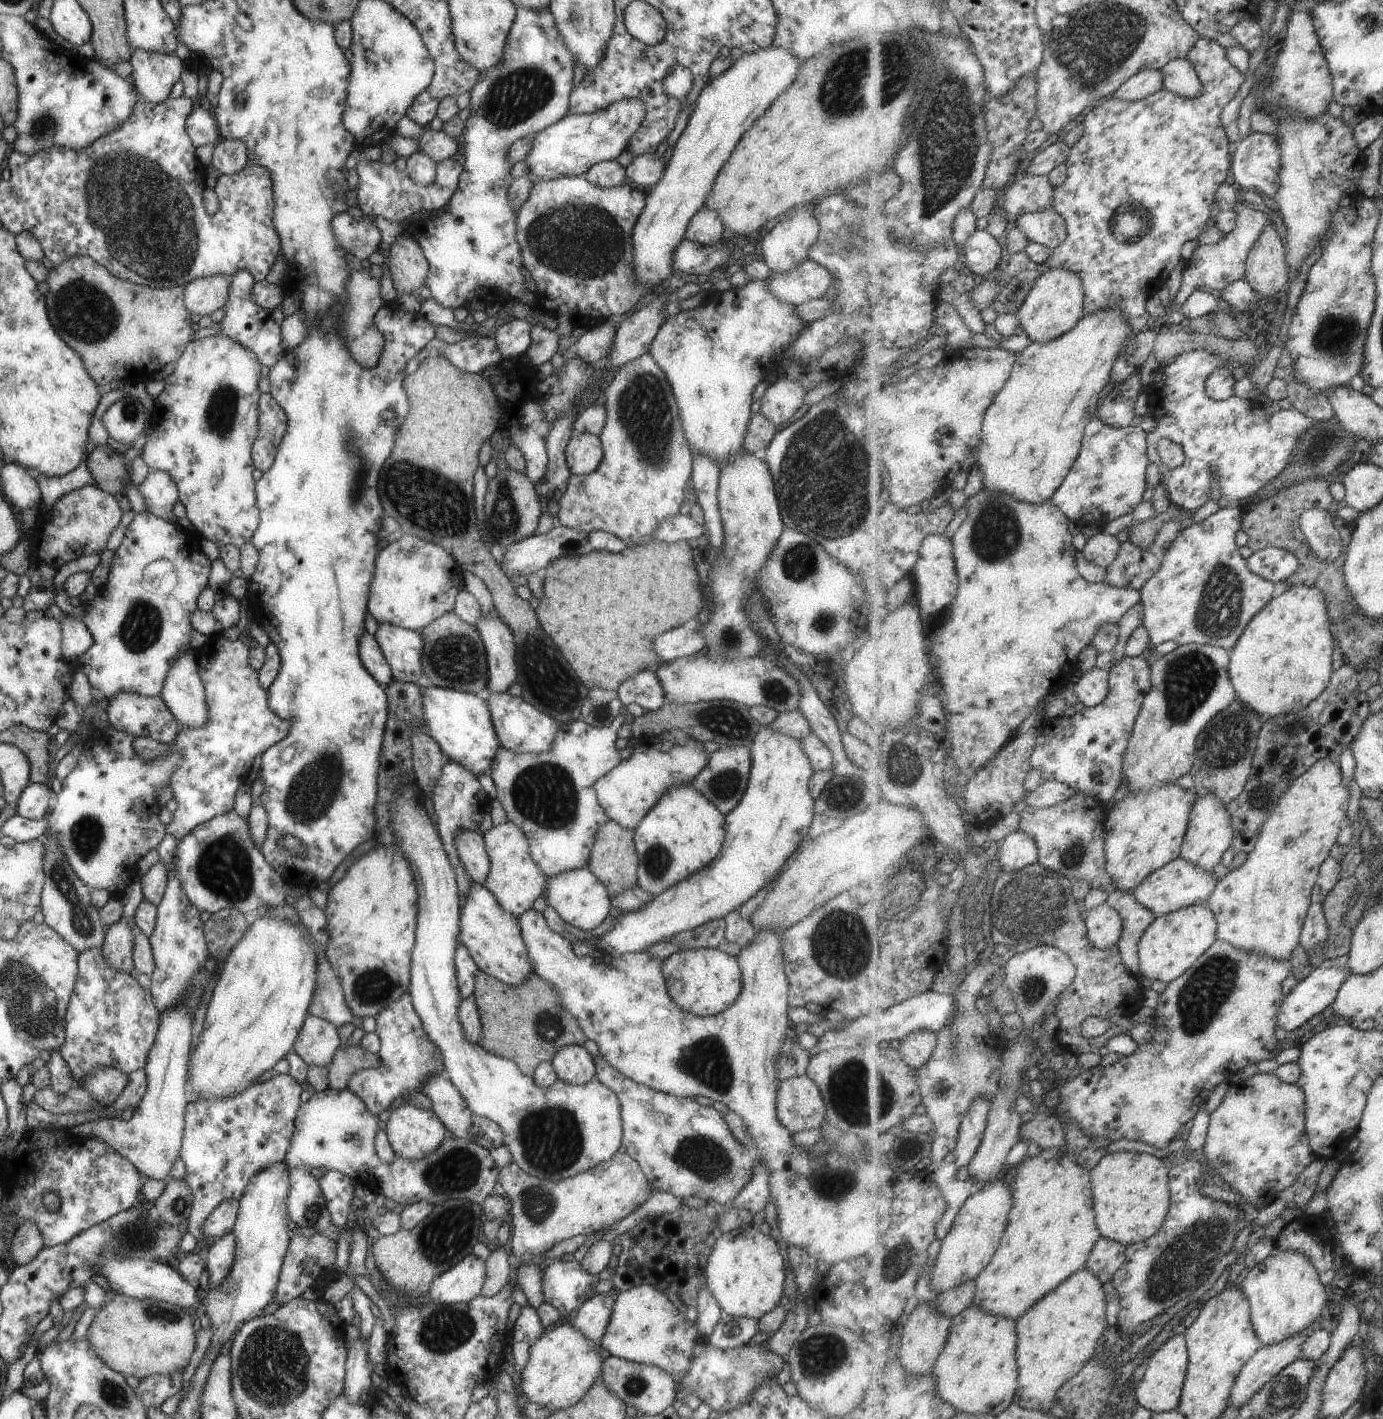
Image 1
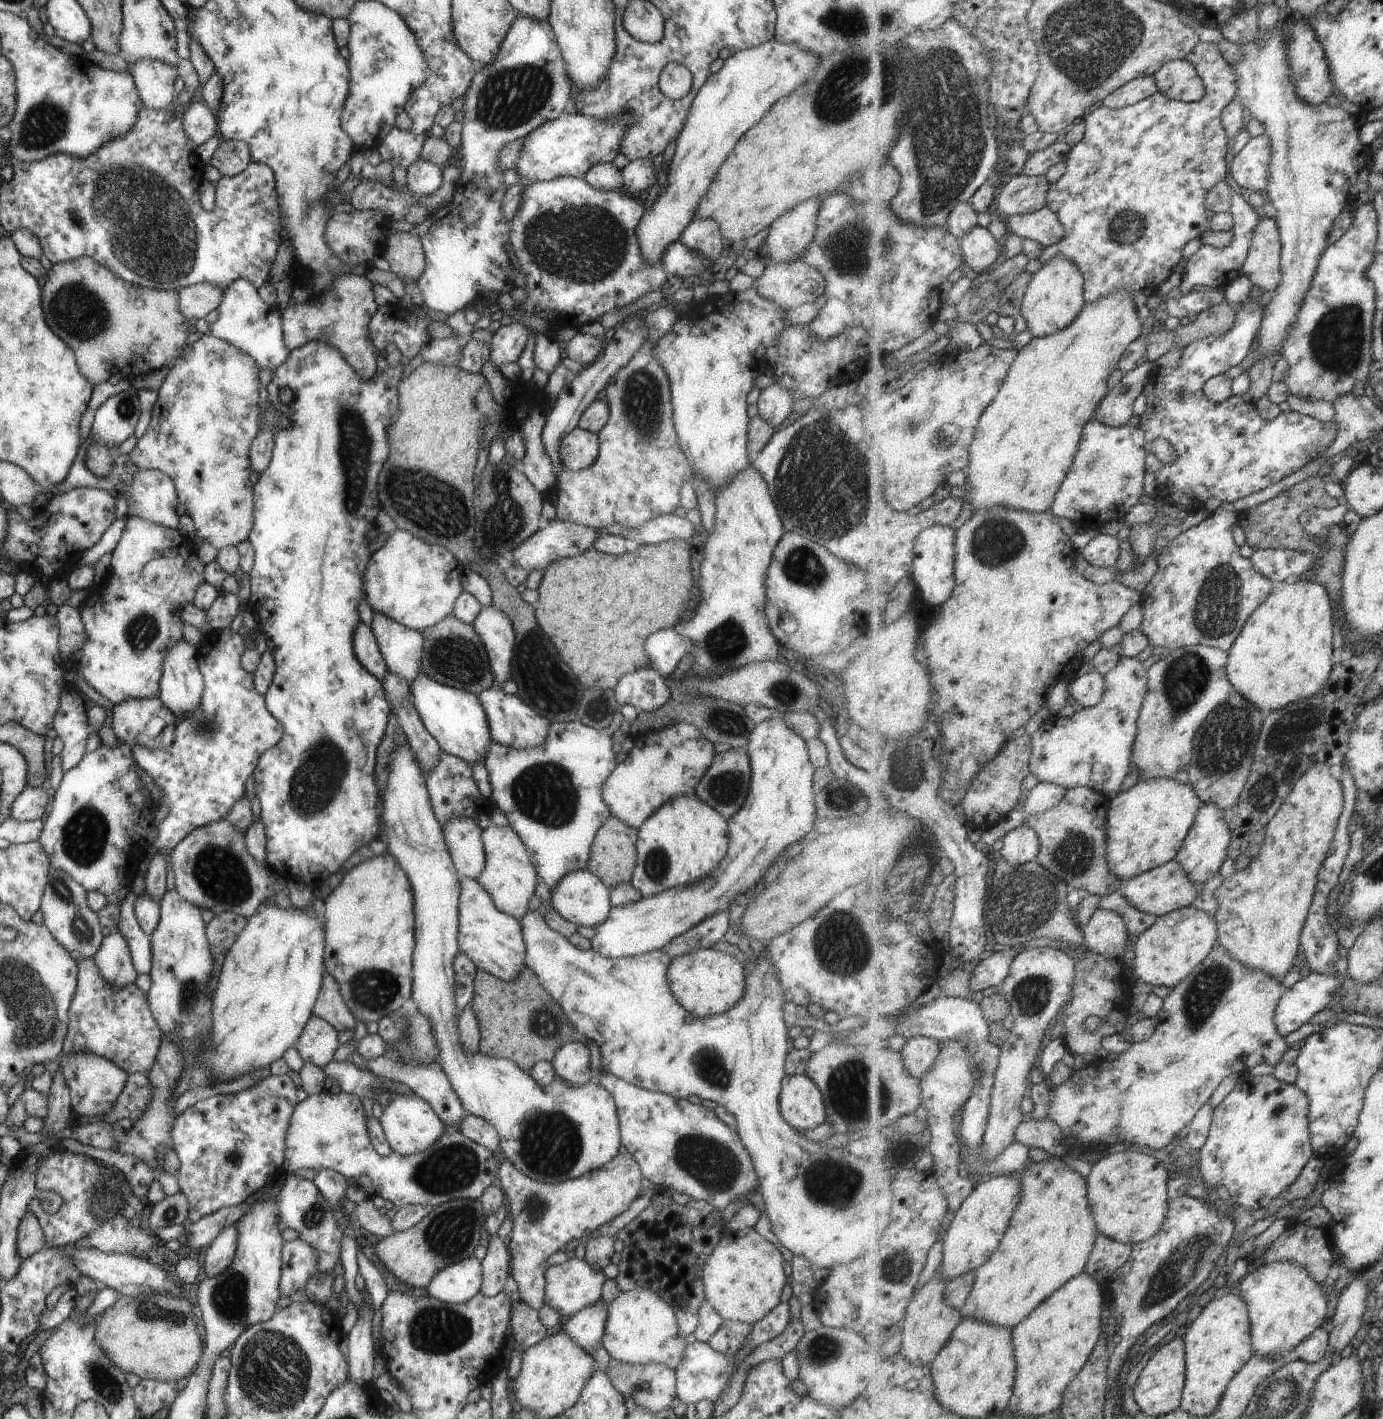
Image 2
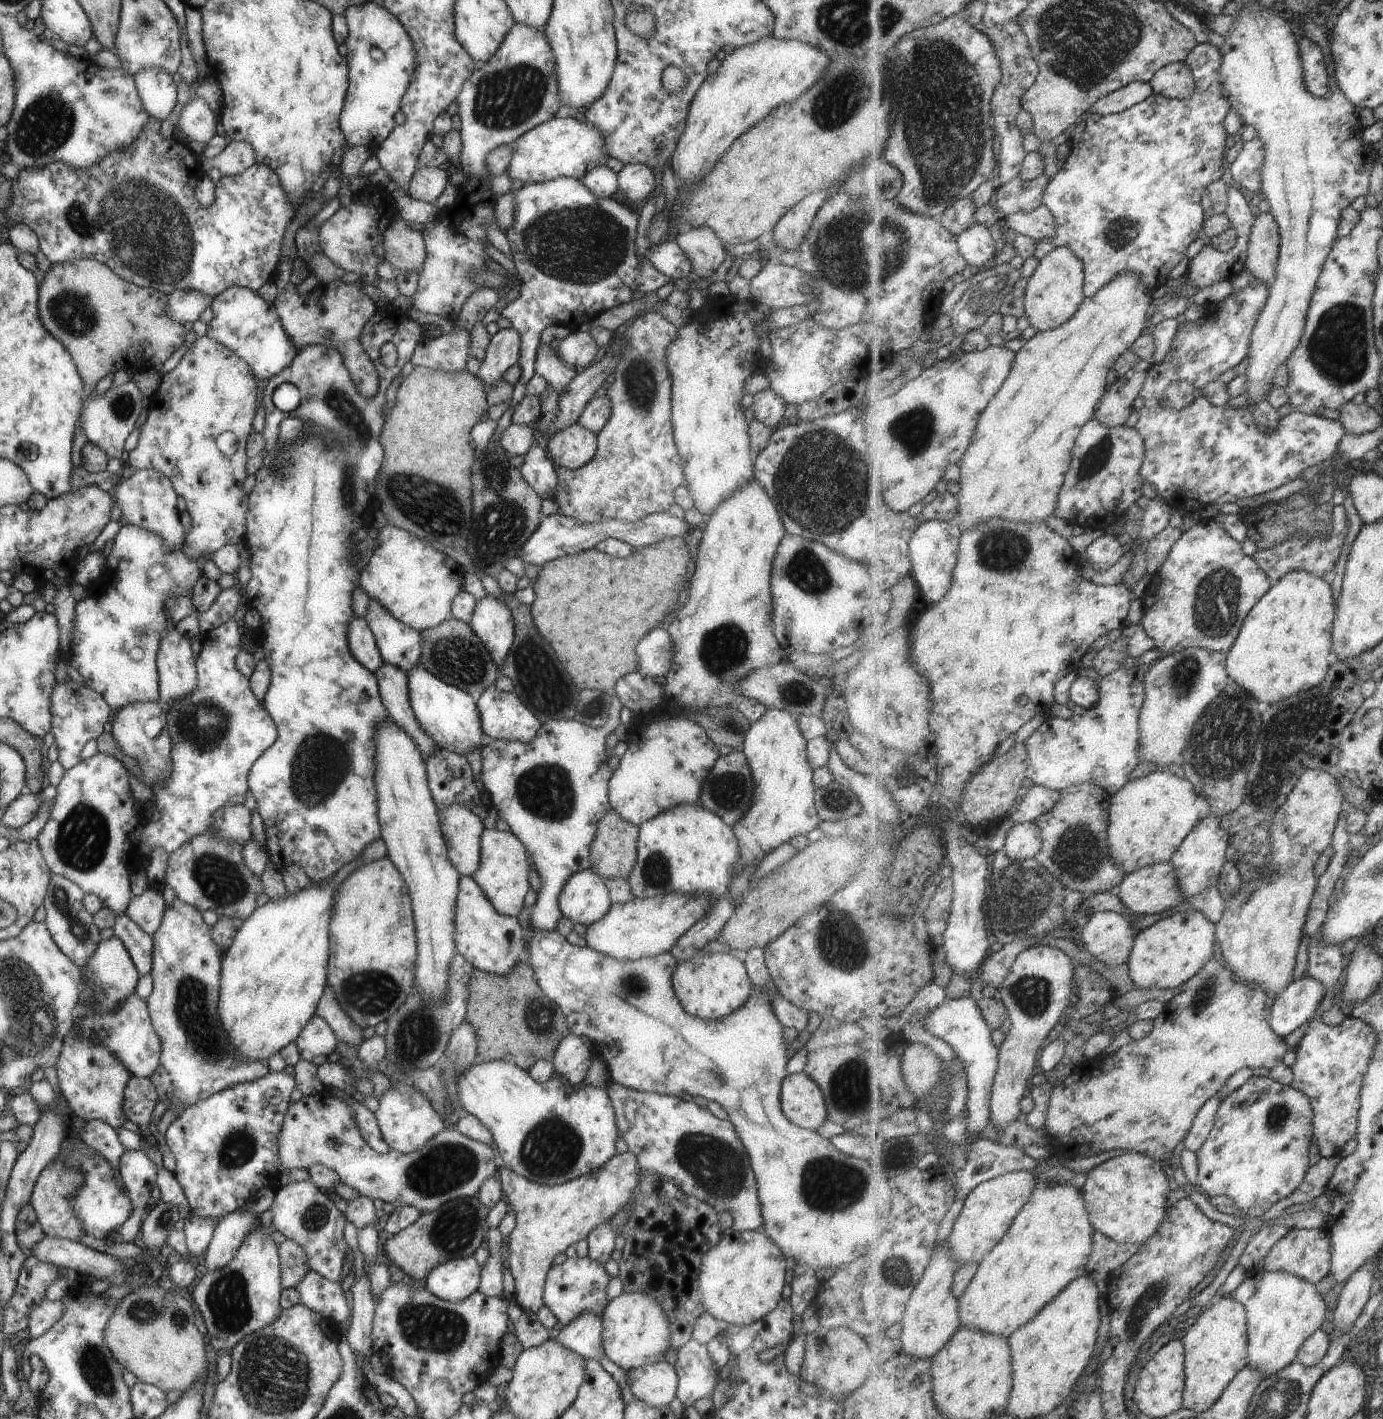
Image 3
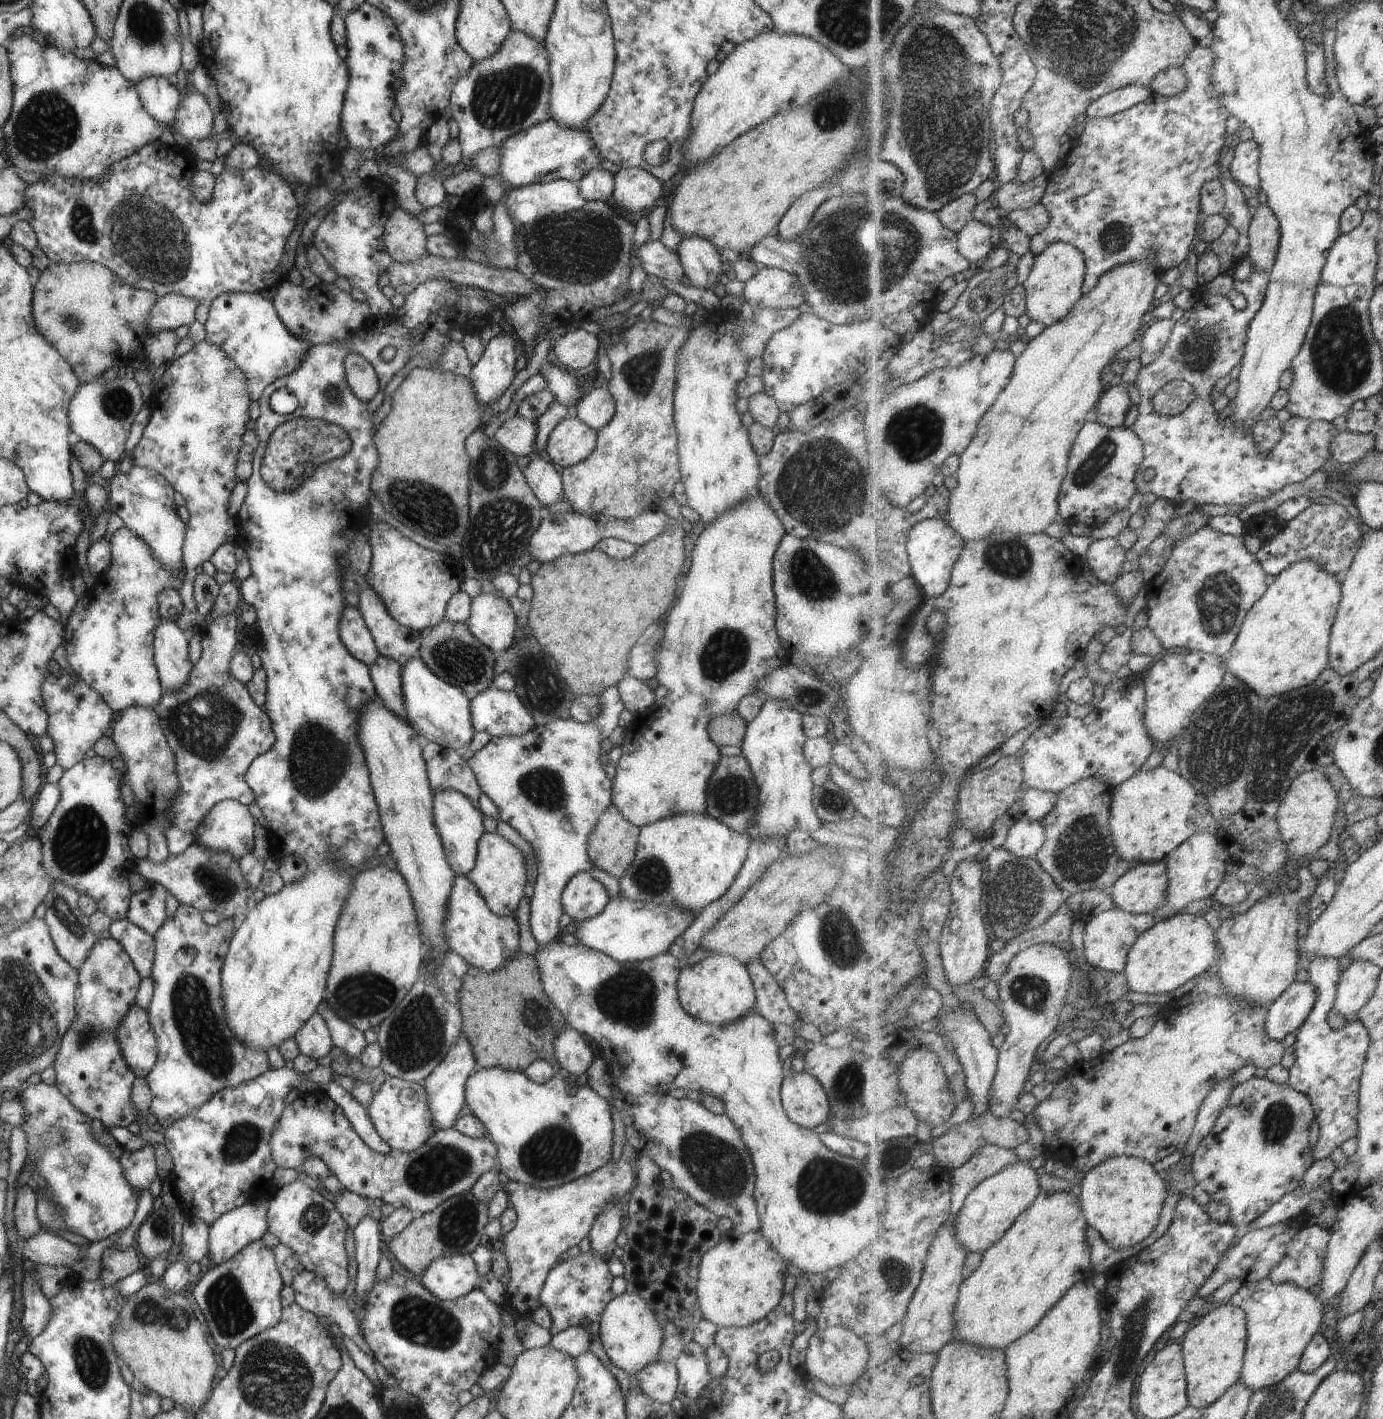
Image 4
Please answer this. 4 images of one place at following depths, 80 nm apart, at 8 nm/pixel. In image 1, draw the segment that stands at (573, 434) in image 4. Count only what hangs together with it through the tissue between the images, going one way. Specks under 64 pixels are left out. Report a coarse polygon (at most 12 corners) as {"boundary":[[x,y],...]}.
{"boundary":[[572,434],[564,455],[571,474],[588,475],[603,458],[600,438]]}

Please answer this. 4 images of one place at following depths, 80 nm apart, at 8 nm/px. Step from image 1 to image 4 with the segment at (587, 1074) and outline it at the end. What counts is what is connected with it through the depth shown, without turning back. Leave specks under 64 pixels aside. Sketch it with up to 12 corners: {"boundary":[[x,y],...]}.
{"boundary":[[569,1026],[552,1040],[561,1071],[575,1076],[593,1060],[589,1040]]}

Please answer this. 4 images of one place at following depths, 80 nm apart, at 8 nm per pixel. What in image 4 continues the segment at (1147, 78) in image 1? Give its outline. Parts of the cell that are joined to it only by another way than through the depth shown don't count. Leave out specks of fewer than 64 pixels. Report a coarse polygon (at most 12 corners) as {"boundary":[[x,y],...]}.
{"boundary":[[1129,85],[1093,101],[1085,118],[1110,117],[1145,102],[1152,87]]}

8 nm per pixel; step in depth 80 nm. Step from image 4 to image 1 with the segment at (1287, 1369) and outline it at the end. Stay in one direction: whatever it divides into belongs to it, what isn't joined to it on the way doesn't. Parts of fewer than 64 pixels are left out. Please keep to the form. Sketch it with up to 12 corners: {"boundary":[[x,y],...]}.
{"boundary":[[1276,1248],[1241,1289],[1263,1347],[1323,1314],[1305,1253]]}

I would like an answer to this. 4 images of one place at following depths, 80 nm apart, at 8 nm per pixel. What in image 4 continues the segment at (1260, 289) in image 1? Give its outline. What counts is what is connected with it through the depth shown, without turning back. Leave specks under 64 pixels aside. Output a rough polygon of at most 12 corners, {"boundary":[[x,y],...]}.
{"boundary":[[1266,204],[1253,210],[1247,259],[1271,274],[1281,242],[1280,222]]}

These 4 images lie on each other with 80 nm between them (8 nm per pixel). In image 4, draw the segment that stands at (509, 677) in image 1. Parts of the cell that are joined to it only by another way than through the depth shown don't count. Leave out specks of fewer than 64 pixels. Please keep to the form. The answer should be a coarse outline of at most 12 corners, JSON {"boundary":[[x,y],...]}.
{"boundary":[[504,596],[470,598],[469,632],[493,654],[516,635]]}

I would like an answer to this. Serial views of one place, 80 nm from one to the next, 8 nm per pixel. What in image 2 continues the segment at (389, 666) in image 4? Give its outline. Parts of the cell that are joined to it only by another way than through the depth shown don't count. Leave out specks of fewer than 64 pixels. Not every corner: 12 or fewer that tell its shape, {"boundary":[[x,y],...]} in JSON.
{"boundary":[[389,672],[380,683],[426,776],[441,748],[424,729],[410,698],[410,684]]}

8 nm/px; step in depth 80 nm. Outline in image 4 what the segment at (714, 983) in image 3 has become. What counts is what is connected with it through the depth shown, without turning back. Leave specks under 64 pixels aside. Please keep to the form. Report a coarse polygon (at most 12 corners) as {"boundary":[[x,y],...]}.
{"boundary":[[723,954],[683,966],[681,1008],[710,1025],[753,1010],[746,966]]}

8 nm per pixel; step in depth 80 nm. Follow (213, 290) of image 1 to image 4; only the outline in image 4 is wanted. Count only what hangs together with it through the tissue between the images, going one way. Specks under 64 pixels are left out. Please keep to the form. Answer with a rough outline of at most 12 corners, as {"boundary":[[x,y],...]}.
{"boundary":[[175,293],[158,297],[145,327],[173,330],[191,324],[196,305]]}

